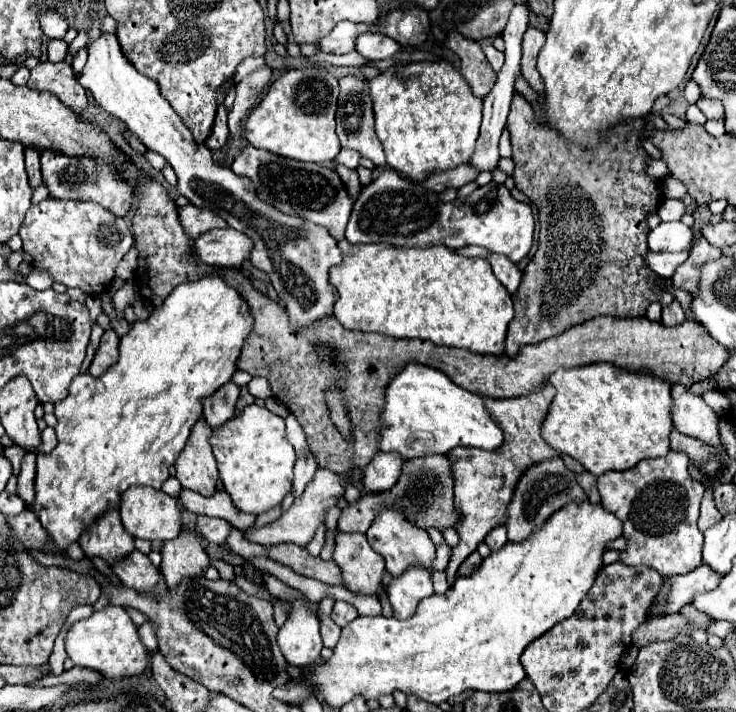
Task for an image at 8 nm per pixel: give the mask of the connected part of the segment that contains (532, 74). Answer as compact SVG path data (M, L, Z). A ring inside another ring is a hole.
M529 27L529 31L525 33L525 39L523 39L521 73L539 95L545 95L545 85L543 85L543 79L541 79L541 75L539 75L535 65L537 65L537 55L539 55L543 43L545 43L545 33L541 29Z

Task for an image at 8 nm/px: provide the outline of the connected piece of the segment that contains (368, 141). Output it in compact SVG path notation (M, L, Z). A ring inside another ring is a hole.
M347 75L339 79L339 105L337 105L337 135L341 147L349 147L361 153L361 157L371 159L377 167L385 165L385 153L381 141L375 135L375 115L373 115L373 101L369 95L367 79Z

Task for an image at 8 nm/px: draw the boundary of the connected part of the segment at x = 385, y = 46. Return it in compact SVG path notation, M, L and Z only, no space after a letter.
M365 33L357 37L357 51L373 61L381 59L391 59L401 53L401 47L397 41L393 41L387 35L375 35L375 33Z

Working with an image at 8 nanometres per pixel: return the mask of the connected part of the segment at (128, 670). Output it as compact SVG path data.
M107 605L87 619L75 621L65 635L65 651L75 665L101 671L105 677L139 675L147 669L147 649L137 637L137 627L123 607Z

